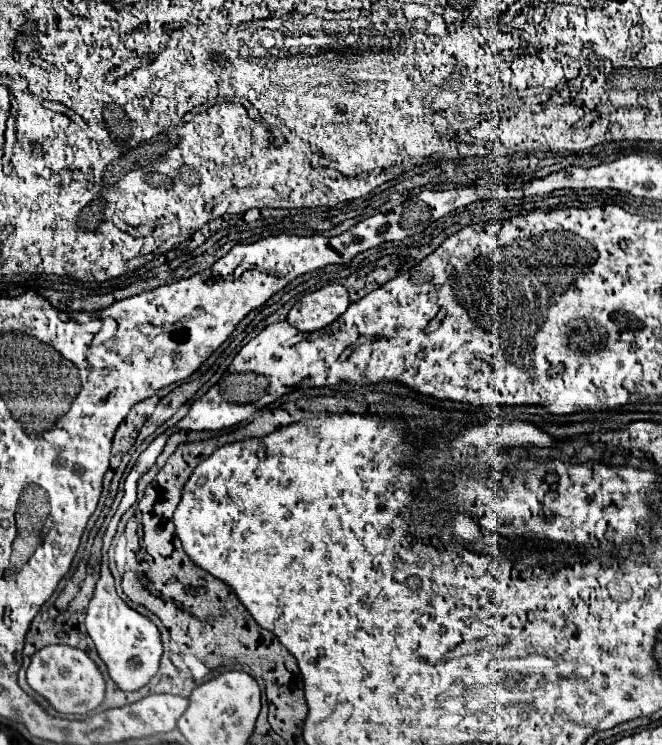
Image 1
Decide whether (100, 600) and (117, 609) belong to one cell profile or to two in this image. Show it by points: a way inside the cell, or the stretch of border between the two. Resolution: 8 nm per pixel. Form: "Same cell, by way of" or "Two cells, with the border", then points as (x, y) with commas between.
Same cell, by way of (112, 601)

